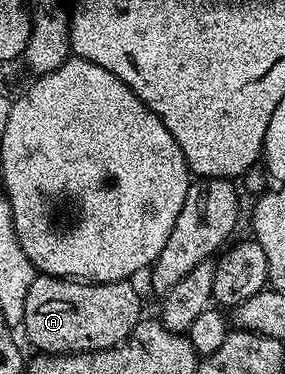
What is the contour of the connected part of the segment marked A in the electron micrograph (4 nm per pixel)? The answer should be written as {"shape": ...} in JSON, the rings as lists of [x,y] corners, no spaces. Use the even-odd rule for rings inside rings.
{"shape":[[[36,275],[29,286],[29,294],[25,294],[21,331],[35,350],[43,354],[96,352],[112,348],[135,331],[144,315],[143,300],[133,285],[131,280],[93,284],[67,280],[63,276]]]}

